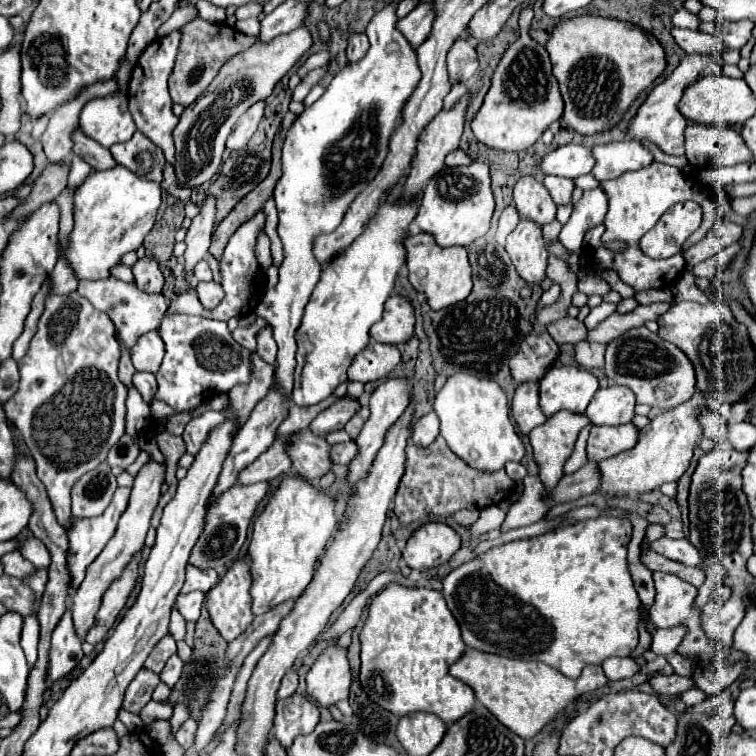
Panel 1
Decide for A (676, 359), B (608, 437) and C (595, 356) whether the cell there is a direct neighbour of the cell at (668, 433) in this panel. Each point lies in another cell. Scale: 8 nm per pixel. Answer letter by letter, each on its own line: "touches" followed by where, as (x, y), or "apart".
A: touches (680, 403)
B: touches (622, 451)
C: apart

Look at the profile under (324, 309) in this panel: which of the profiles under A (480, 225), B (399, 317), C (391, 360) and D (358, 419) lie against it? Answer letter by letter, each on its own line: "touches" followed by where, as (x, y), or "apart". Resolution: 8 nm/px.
A: touches (417, 210)
B: touches (380, 317)
C: touches (353, 358)
D: apart

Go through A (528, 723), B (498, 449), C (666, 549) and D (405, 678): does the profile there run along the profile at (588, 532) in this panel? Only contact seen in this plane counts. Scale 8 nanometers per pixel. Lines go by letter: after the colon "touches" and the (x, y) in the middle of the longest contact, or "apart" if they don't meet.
A: touches (534, 661)
B: apart
C: apart
D: touches (454, 618)

